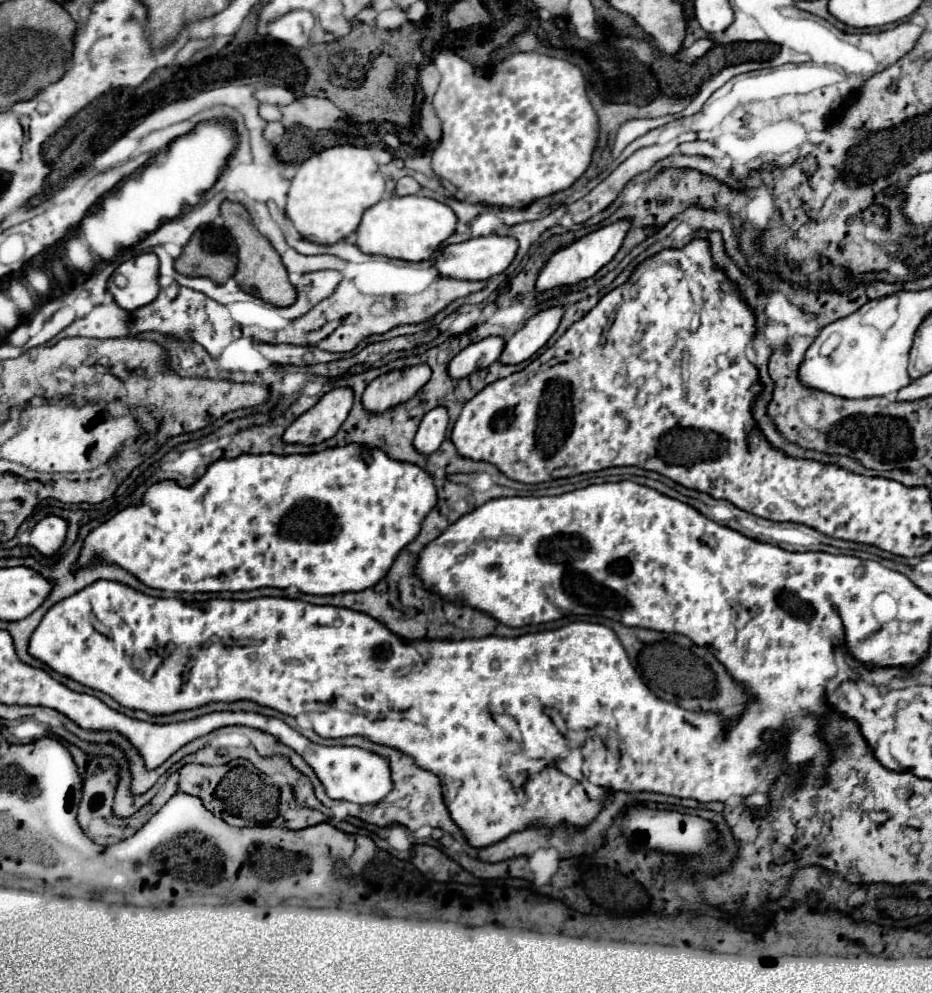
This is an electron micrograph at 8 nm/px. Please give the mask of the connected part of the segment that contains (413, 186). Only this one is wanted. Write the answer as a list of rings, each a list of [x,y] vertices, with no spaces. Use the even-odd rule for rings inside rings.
[[[401,177],[395,187],[395,195],[415,195],[419,193],[419,183],[413,177]]]

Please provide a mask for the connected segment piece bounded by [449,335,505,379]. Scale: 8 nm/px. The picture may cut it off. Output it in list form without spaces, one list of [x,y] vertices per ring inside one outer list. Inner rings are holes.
[[[491,335],[485,337],[469,347],[465,347],[457,357],[453,357],[453,361],[449,363],[449,375],[451,377],[467,377],[469,373],[477,371],[477,369],[485,369],[491,363],[495,363],[505,347],[505,339]]]

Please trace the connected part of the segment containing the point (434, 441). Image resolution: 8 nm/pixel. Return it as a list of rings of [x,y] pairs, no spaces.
[[[435,407],[431,409],[421,425],[419,425],[419,431],[415,435],[415,449],[419,453],[425,453],[425,455],[431,455],[433,451],[439,449],[439,445],[443,443],[445,439],[445,431],[447,431],[447,425],[449,425],[449,413],[447,413],[447,407]]]

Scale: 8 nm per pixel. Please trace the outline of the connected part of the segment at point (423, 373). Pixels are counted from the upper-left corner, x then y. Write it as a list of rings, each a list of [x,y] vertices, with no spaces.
[[[419,363],[407,369],[395,369],[385,375],[379,375],[371,381],[363,393],[365,409],[373,409],[373,413],[381,413],[381,409],[391,409],[401,401],[409,401],[431,377],[431,367],[427,363]]]

